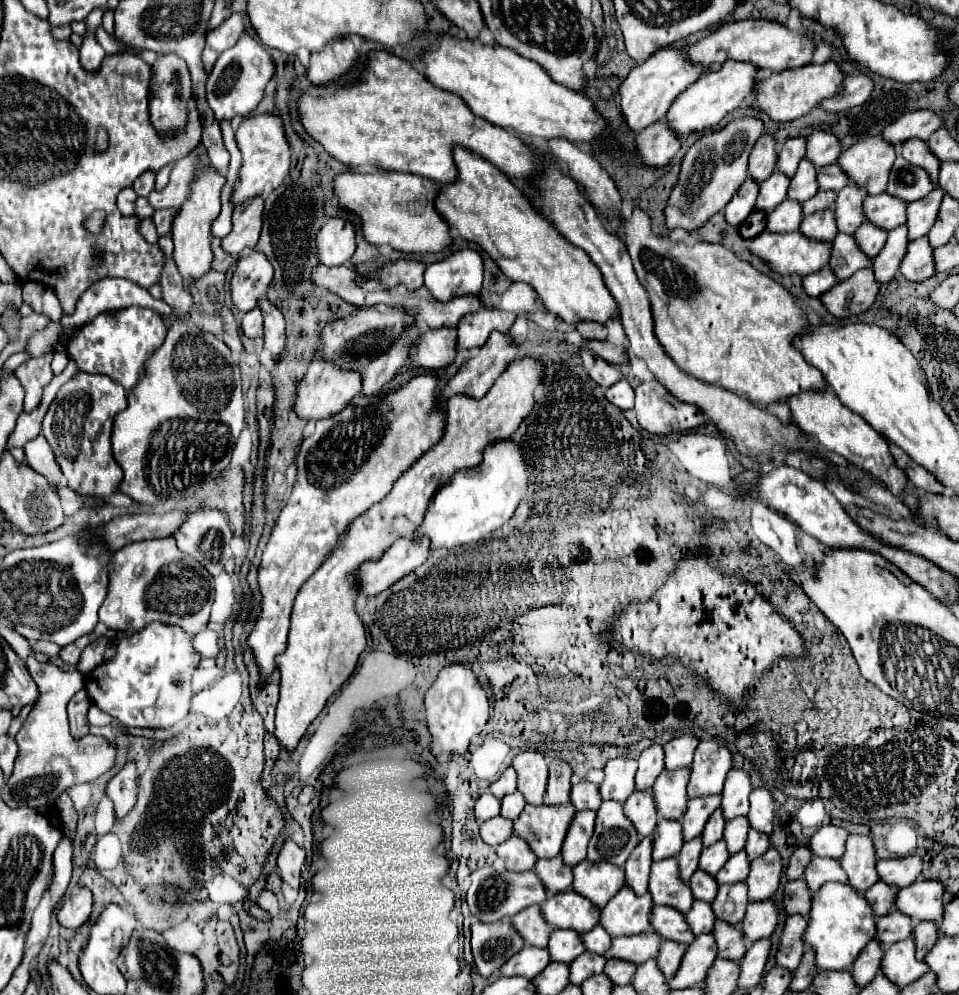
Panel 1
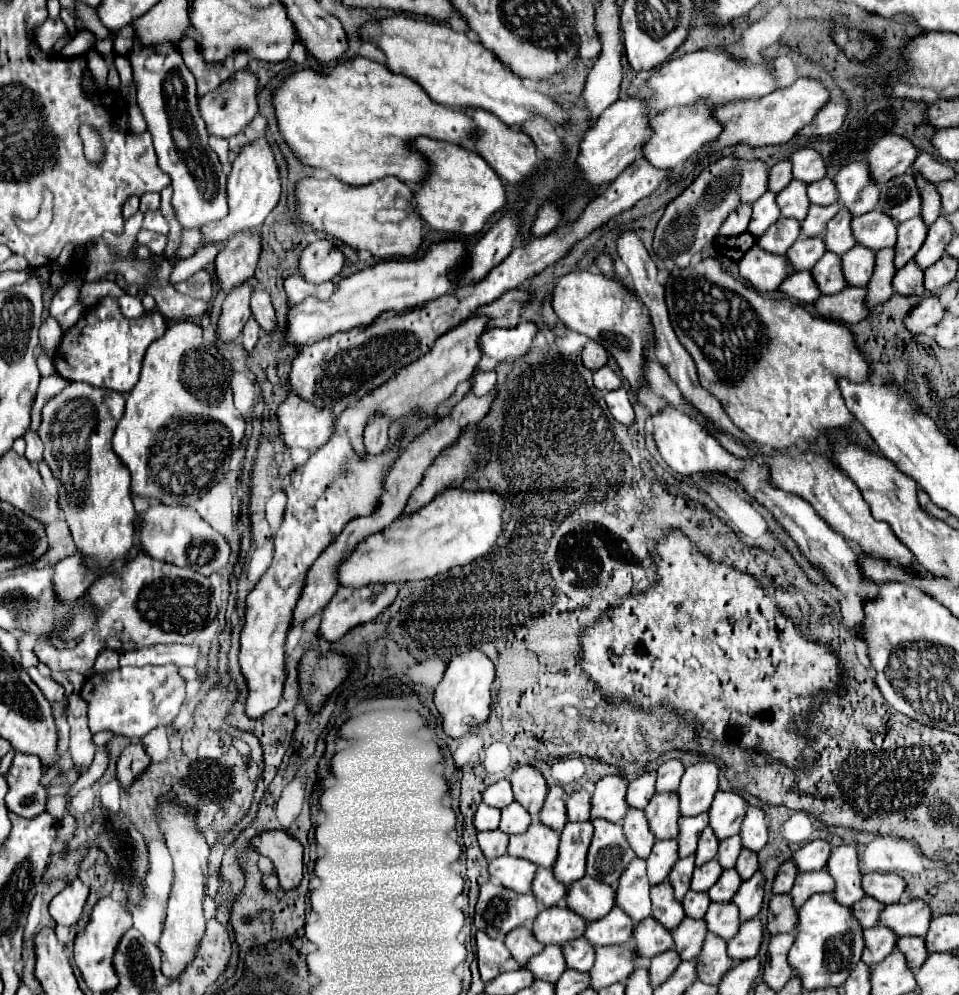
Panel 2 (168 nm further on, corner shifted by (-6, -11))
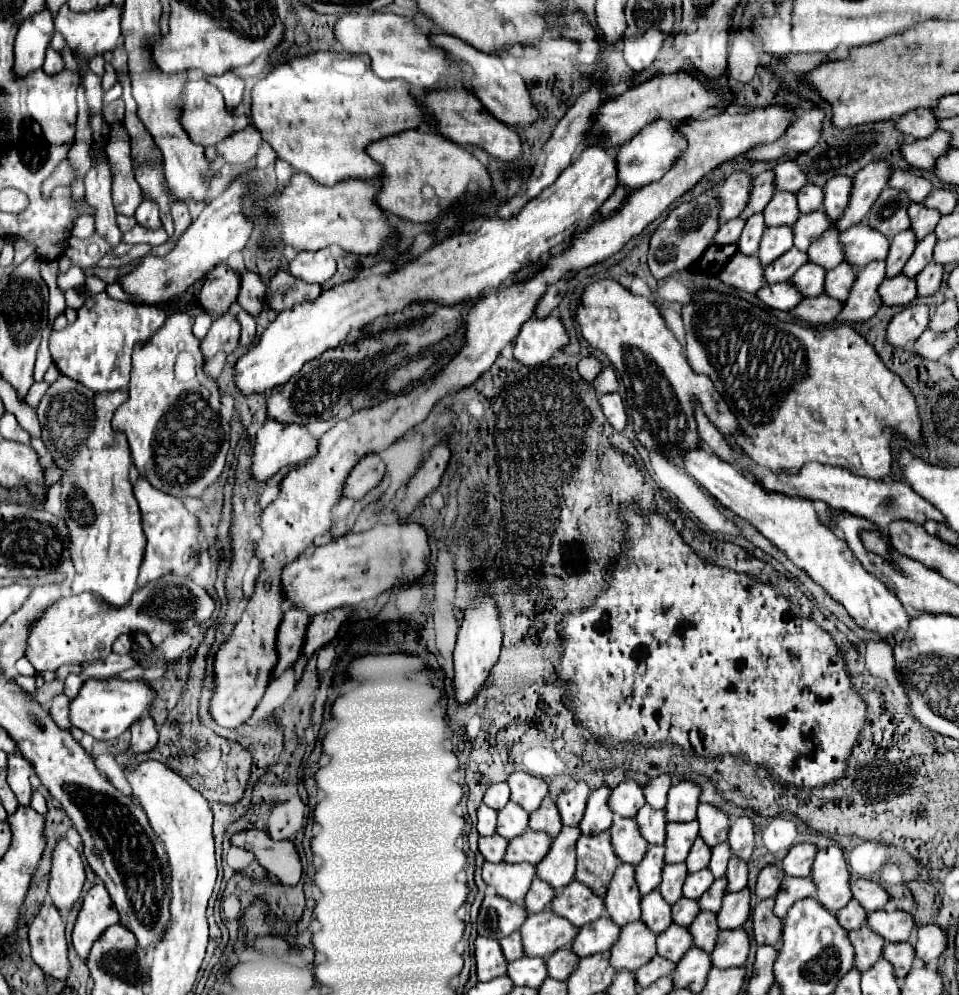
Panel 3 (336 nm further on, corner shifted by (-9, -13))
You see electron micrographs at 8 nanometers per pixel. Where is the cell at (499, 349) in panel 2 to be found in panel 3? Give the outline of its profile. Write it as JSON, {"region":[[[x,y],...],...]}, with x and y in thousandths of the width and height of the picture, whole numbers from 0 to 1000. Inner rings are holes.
{"region":[[[572,318],[572,320],[554,320],[545,326],[541,338],[537,340],[537,360],[547,366],[547,368],[560,368],[560,366],[566,366],[570,364],[579,352],[585,352],[593,346],[593,336],[585,324],[583,318]]]}

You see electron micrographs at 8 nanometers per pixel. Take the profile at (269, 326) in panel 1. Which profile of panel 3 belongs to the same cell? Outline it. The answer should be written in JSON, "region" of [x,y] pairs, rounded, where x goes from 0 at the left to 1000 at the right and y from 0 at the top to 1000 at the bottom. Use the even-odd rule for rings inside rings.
{"region":[[[251,273],[251,289],[249,289],[249,297],[247,297],[247,306],[260,314],[262,318],[270,318],[270,314],[274,312],[274,295],[276,295],[276,285],[272,283],[272,279],[266,273]]]}

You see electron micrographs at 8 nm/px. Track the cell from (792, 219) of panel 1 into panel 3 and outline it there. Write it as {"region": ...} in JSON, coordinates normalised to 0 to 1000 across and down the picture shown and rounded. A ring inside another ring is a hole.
{"region":[[[806,227],[796,233],[796,241],[791,247],[789,259],[796,267],[804,265],[816,253],[827,249],[827,229],[825,227]]]}

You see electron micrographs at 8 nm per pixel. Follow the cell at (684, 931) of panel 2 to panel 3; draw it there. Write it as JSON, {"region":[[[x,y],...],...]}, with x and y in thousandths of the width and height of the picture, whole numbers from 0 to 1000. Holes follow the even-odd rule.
{"region":[[[700,929],[693,937],[685,941],[685,959],[700,967],[708,967],[718,953],[721,953],[721,939],[716,933],[710,933],[706,929]]]}

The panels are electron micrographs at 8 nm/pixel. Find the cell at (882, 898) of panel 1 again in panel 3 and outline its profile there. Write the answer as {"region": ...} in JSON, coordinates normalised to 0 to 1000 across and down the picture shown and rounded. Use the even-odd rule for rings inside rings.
{"region":[[[887,905],[881,913],[873,917],[873,925],[883,935],[894,935],[904,927],[904,917],[896,911],[894,905]]]}

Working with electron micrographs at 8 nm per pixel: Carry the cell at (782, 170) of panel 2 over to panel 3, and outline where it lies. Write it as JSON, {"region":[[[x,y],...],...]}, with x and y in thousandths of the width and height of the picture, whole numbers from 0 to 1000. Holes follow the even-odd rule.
{"region":[[[796,173],[791,175],[785,185],[783,185],[783,201],[779,201],[779,209],[775,211],[775,215],[771,219],[779,221],[781,217],[785,217],[787,213],[796,213],[796,209],[800,207],[800,203],[804,201],[804,197],[808,195],[808,185],[806,185],[806,173]]]}

